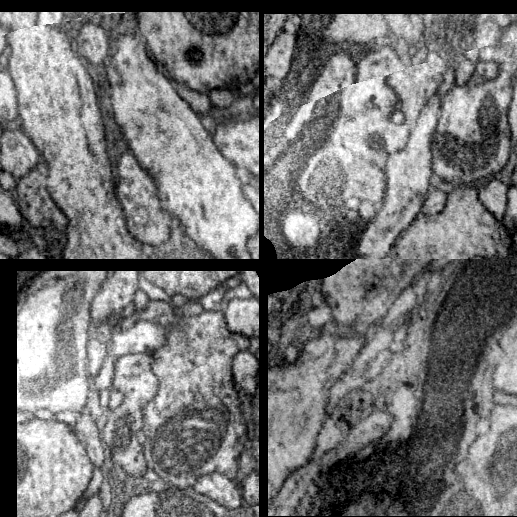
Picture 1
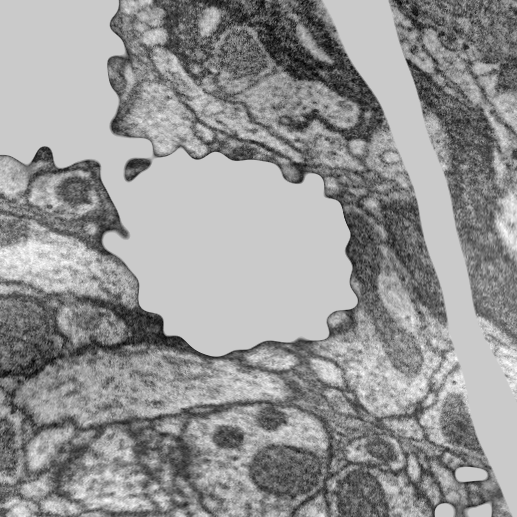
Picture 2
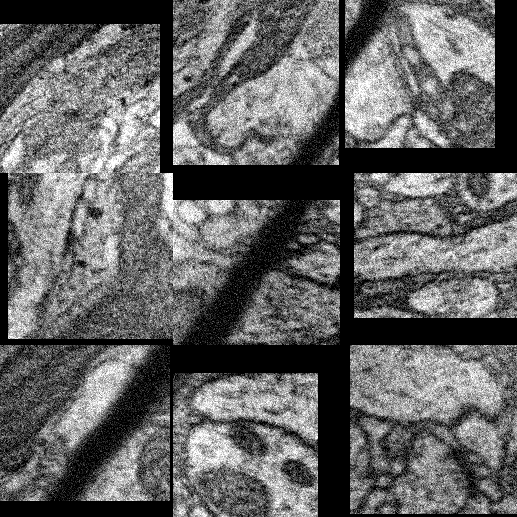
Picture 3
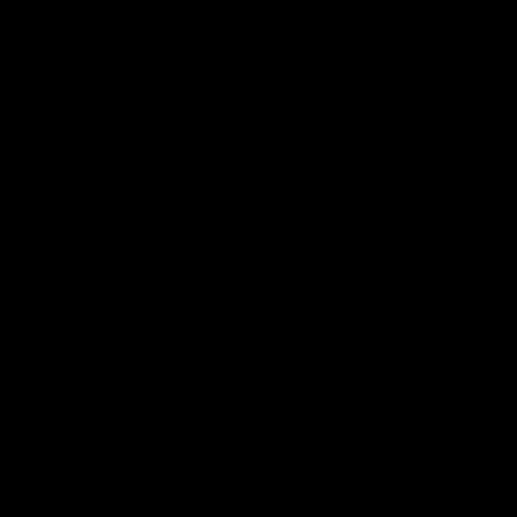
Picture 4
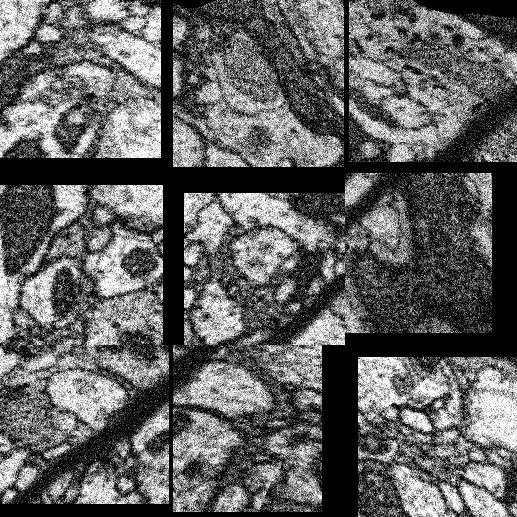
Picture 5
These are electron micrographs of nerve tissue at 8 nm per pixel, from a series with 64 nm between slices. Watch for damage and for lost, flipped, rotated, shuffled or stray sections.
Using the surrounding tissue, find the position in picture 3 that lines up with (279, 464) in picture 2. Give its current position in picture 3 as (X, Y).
(244, 488)

